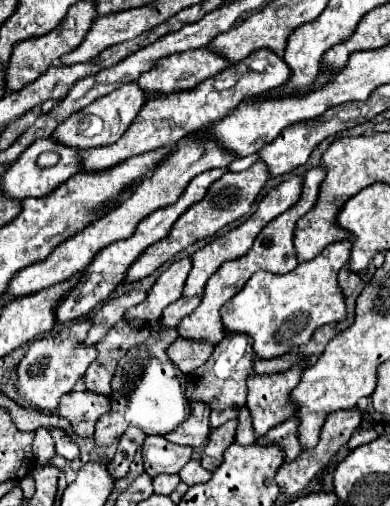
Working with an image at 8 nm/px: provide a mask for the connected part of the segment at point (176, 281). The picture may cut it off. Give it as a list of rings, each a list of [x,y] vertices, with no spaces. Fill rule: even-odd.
[[[191,258],[173,262],[157,278],[153,288],[147,292],[147,298],[139,306],[125,312],[125,320],[145,320],[145,322],[159,320],[161,312],[181,296],[181,290],[189,272],[189,264],[191,264]]]

